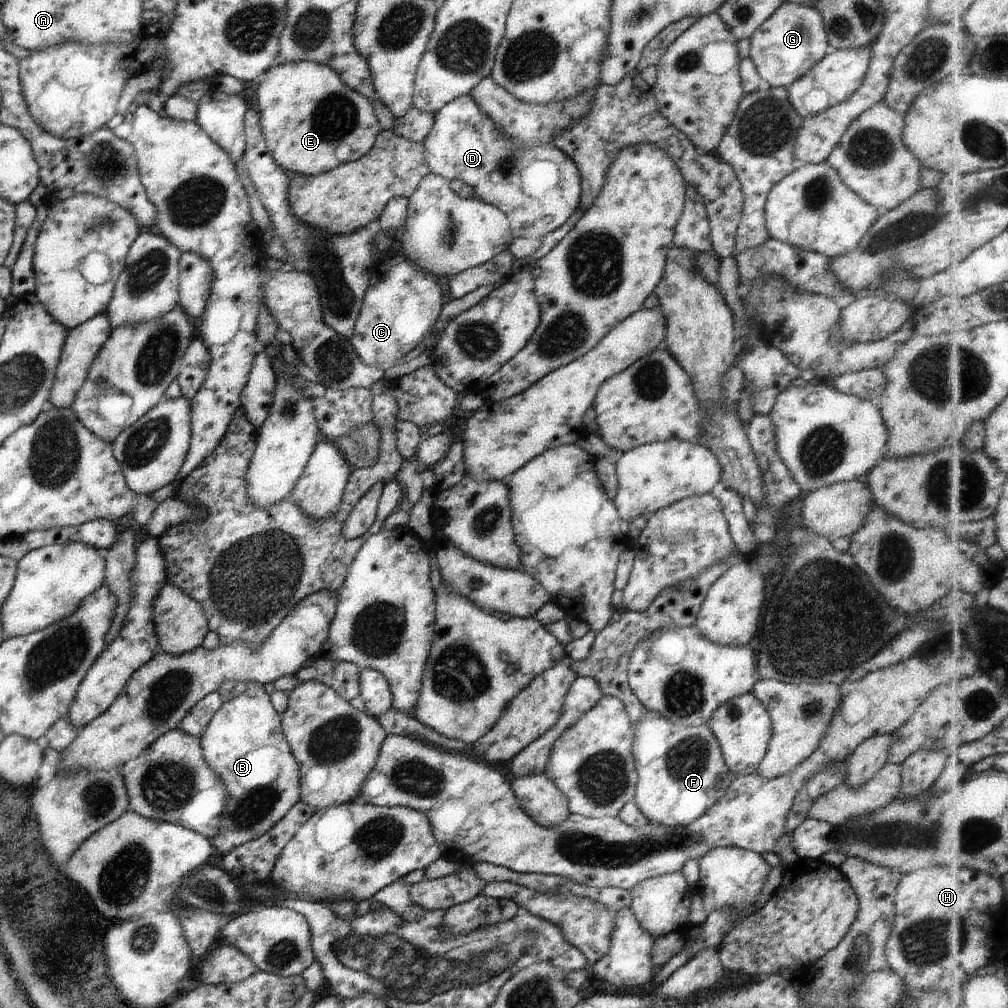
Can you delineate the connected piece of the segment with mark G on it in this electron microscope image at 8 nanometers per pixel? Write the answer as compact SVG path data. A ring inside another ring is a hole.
M784 1L749 38L749 57L770 87L788 87L804 76L819 60L835 50L828 42L823 16L814 6Z

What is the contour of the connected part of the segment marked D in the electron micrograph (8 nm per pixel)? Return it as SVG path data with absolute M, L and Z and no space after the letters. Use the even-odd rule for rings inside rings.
M470 95L456 97L433 113L434 124L423 145L429 172L445 179L464 181L474 189L478 199L499 208L508 218L514 237L542 239L559 229L579 208L581 178L576 163L553 143L518 147L512 144L493 120L482 112Z

